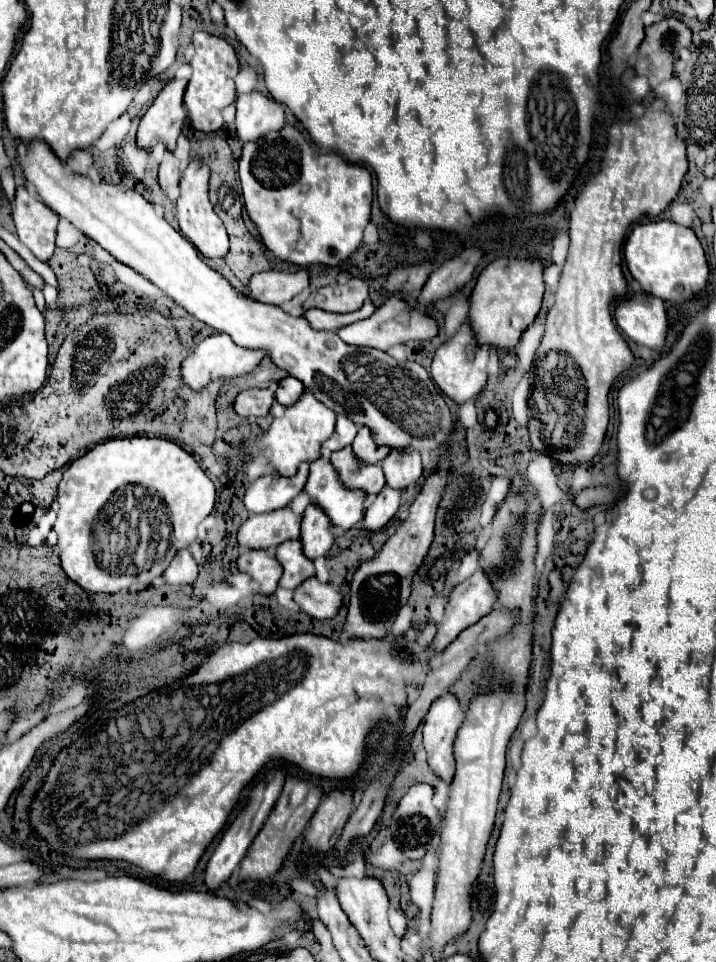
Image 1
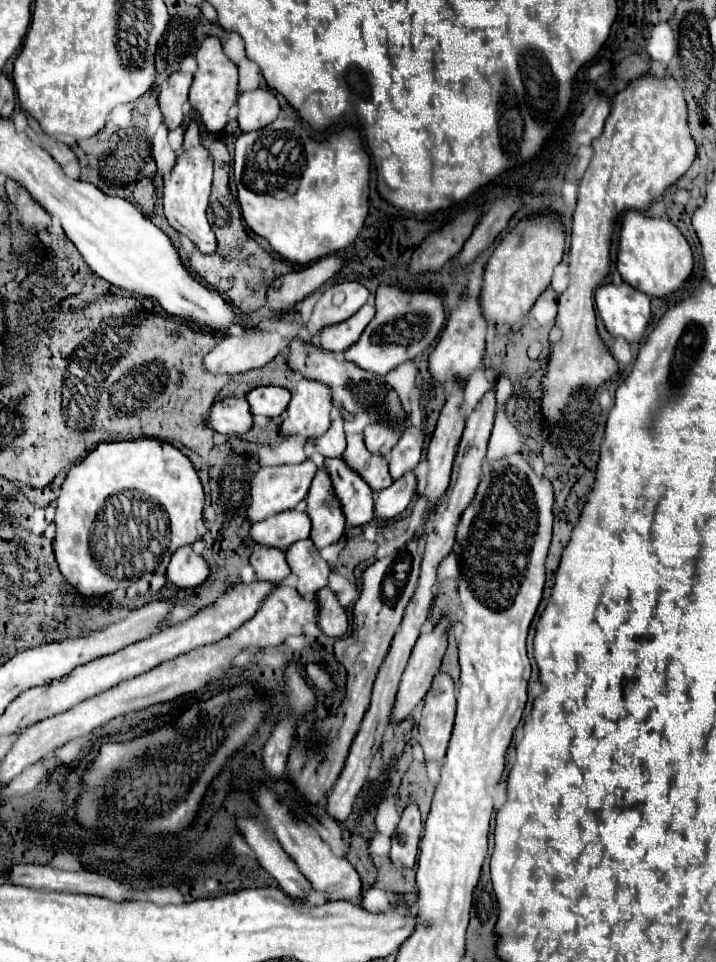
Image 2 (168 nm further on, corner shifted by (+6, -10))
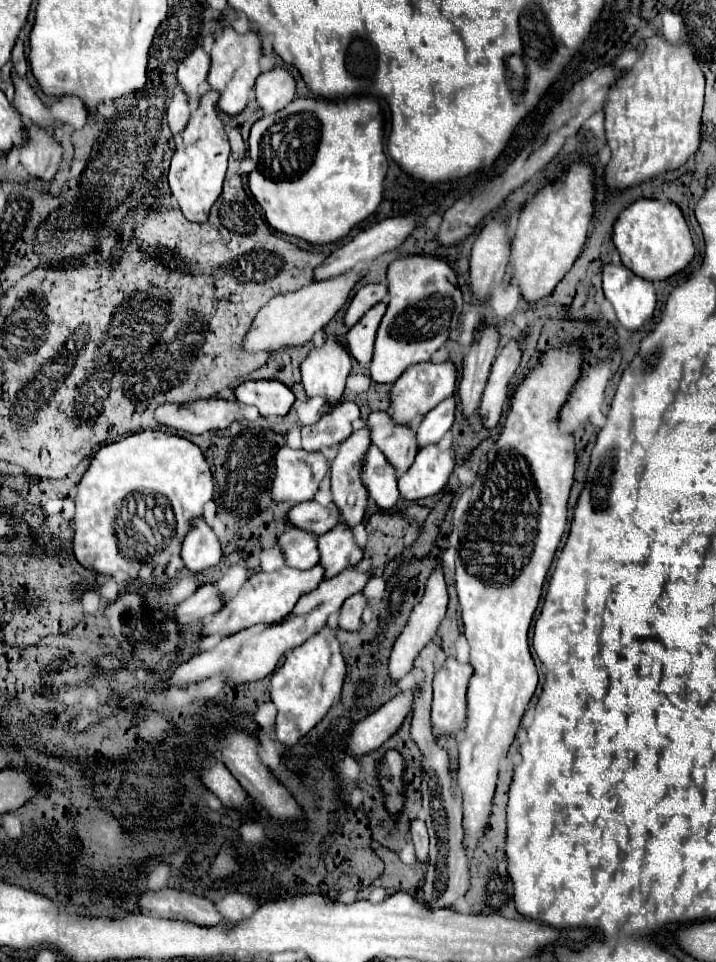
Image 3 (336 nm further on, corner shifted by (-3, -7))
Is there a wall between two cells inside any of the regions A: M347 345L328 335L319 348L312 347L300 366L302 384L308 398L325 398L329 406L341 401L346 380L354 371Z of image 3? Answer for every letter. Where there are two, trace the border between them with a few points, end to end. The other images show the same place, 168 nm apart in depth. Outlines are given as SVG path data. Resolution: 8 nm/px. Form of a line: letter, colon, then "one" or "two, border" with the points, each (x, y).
A: one

